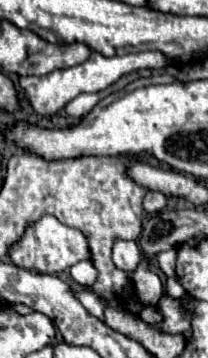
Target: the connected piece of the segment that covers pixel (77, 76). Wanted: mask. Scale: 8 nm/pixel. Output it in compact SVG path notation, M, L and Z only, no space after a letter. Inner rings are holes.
M94 51L84 63L74 65L74 67L66 67L66 69L56 69L48 75L36 77L36 75L26 75L26 77L18 77L18 85L24 91L26 99L30 101L32 109L40 115L54 115L58 113L68 101L72 101L76 95L80 93L96 93L102 91L106 87L110 87L114 81L118 81L122 75L134 73L138 69L164 69L168 65L172 65L174 61L160 53L160 51L140 51L140 53L128 53L128 55L114 55L114 57L104 57L102 53Z

